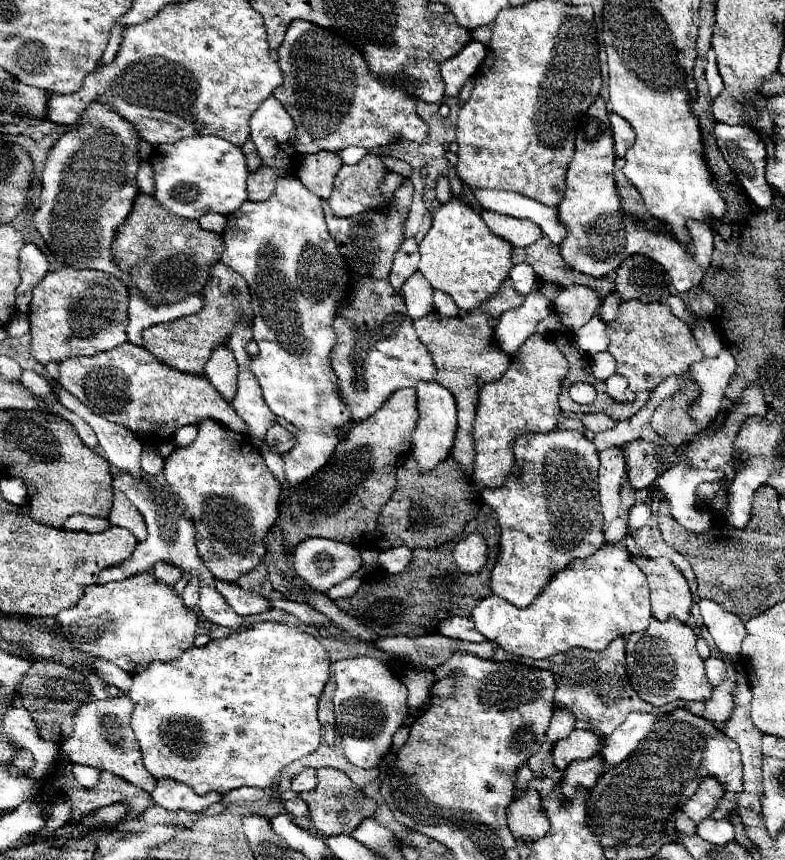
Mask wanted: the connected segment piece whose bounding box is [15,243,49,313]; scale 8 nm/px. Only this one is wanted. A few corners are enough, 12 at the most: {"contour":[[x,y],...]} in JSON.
{"contour":[[33,245],[19,255],[17,311],[29,313],[33,287],[49,271],[47,257]]}

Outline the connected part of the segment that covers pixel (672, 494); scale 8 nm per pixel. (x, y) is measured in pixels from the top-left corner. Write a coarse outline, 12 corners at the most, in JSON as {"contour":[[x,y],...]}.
{"contour":[[675,463],[651,487],[669,499],[671,515],[687,531],[711,527],[699,507],[699,483],[715,483],[723,471],[695,471]]}

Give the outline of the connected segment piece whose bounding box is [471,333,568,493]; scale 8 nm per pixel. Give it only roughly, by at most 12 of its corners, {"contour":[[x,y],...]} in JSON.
{"contour":[[535,333],[479,389],[475,493],[501,487],[517,435],[547,433],[568,362]]}

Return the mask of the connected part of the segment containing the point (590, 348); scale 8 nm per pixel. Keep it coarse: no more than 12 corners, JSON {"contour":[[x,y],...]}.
{"contour":[[595,317],[575,331],[577,345],[593,355],[607,351],[605,323]]}

